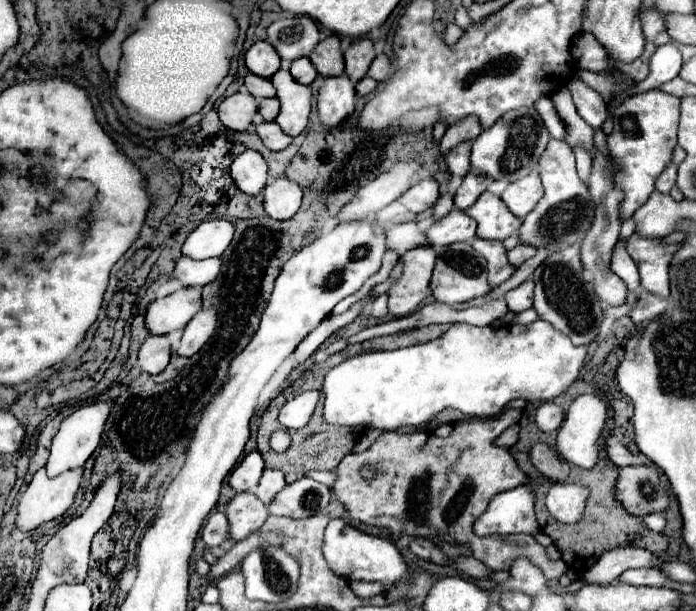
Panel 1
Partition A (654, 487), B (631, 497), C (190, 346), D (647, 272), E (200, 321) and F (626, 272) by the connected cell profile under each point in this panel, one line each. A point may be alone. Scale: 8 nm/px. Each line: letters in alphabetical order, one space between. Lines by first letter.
A B
C E
D
F

